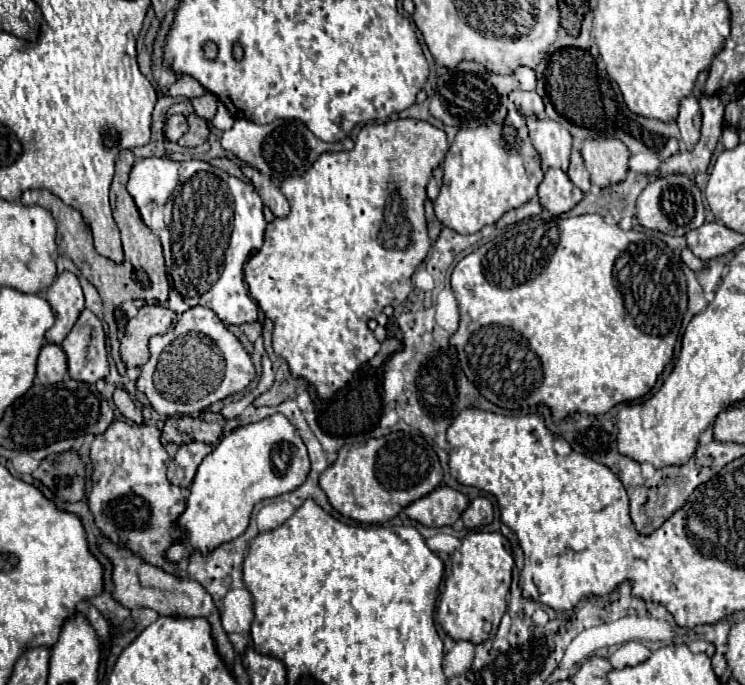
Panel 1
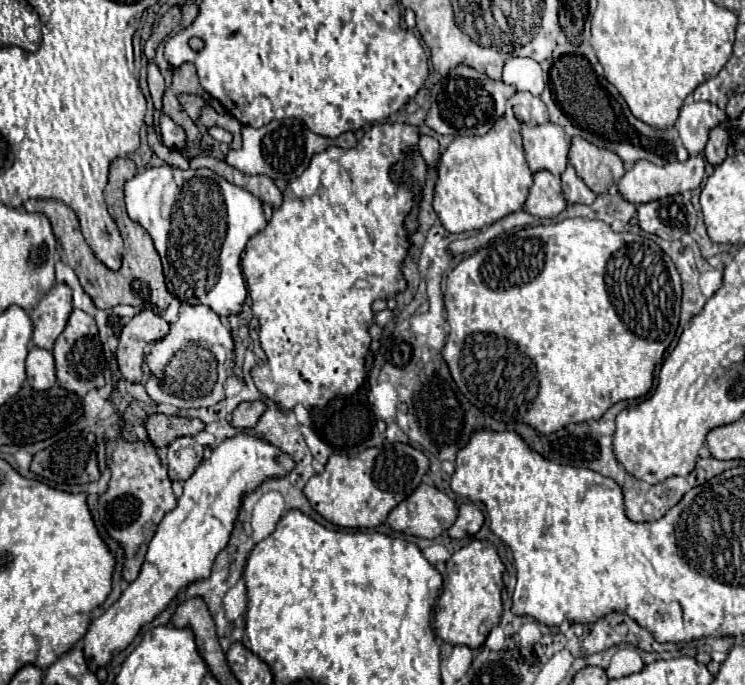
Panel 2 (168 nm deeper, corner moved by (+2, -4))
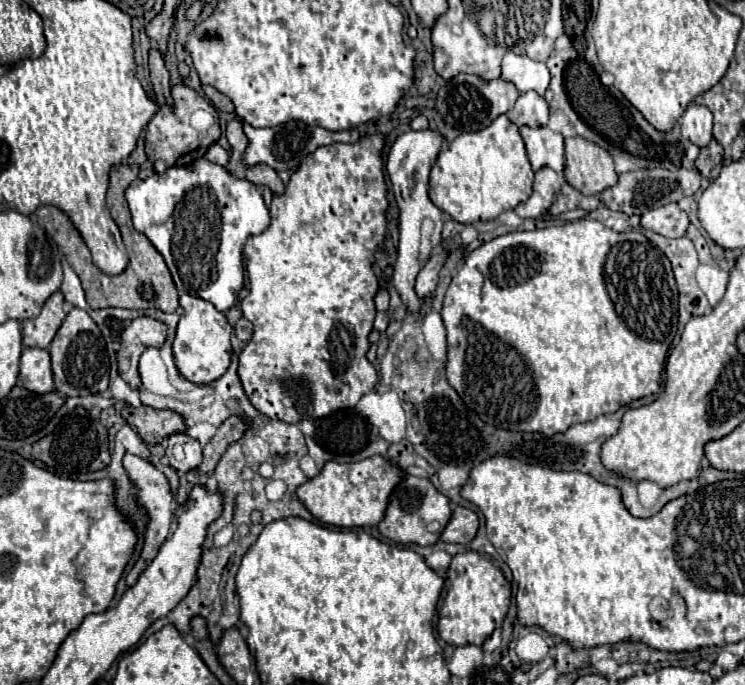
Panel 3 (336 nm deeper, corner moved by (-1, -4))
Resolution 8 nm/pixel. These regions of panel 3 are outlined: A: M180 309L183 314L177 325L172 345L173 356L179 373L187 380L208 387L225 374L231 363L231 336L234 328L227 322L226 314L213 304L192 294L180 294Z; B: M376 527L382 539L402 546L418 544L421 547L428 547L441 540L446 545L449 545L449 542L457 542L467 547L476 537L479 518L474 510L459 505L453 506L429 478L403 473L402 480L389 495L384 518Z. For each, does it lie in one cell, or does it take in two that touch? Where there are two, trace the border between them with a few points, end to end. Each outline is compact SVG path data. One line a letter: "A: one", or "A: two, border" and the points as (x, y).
A: one
B: two, border (453, 506), (448, 522), (440, 532), (440, 539)

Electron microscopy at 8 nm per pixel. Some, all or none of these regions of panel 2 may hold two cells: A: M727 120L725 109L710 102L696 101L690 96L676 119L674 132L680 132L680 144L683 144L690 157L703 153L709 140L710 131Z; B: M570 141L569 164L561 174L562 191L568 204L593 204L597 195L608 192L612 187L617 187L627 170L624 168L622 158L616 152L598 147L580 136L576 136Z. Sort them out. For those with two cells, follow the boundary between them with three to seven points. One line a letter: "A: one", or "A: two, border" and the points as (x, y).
A: one
B: two, border (569, 163), (584, 183), (597, 194)

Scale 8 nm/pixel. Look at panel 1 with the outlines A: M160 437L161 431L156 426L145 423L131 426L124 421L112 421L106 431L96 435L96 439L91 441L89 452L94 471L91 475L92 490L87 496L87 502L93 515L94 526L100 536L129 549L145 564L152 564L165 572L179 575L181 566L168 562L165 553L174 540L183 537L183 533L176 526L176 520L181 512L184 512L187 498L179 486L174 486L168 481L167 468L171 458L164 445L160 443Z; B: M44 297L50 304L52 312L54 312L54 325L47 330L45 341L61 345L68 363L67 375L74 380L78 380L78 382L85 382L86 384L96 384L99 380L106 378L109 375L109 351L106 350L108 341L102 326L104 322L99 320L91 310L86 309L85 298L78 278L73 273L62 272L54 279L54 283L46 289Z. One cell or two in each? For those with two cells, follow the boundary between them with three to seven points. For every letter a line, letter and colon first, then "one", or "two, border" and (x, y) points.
A: one
B: two, border (84, 306), (71, 329), (61, 341), (61, 345)

